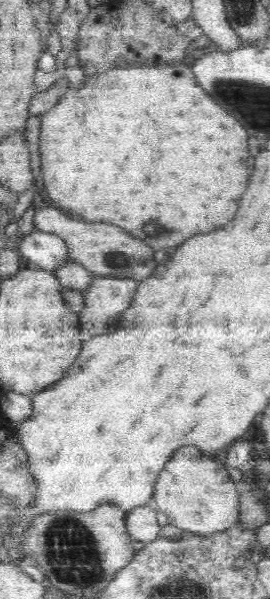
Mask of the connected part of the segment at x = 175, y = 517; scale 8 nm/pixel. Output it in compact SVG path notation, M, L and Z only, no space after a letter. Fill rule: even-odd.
M194 443L179 446L175 451L155 476L151 504L167 516L180 534L207 535L235 525L239 518L239 490L222 462Z

